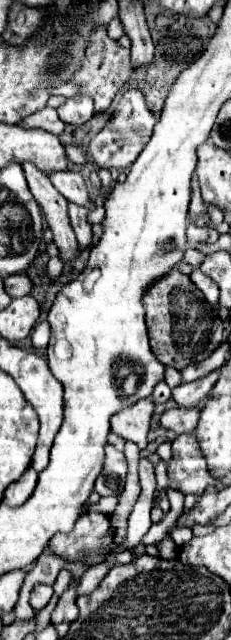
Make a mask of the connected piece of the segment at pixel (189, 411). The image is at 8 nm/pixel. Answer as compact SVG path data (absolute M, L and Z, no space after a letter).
M201 406L195 408L171 408L161 414L161 426L165 430L173 430L175 434L191 432L193 426L197 424L197 414Z

